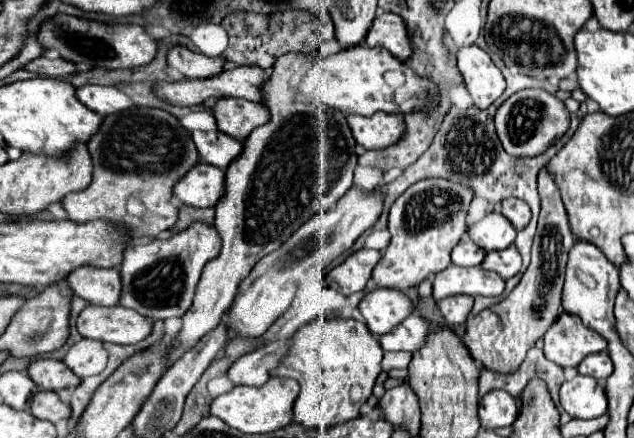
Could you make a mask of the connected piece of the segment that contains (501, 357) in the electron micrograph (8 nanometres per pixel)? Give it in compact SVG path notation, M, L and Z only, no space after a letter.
M547 167L539 171L539 195L541 195L541 215L533 241L531 263L523 273L519 285L497 305L483 309L479 315L467 321L467 333L463 343L471 351L471 357L481 361L485 367L499 373L511 373L525 359L529 347L545 335L547 327L555 323L561 309L561 287L565 277L567 253L575 243L571 233L567 211L559 193L559 187Z

